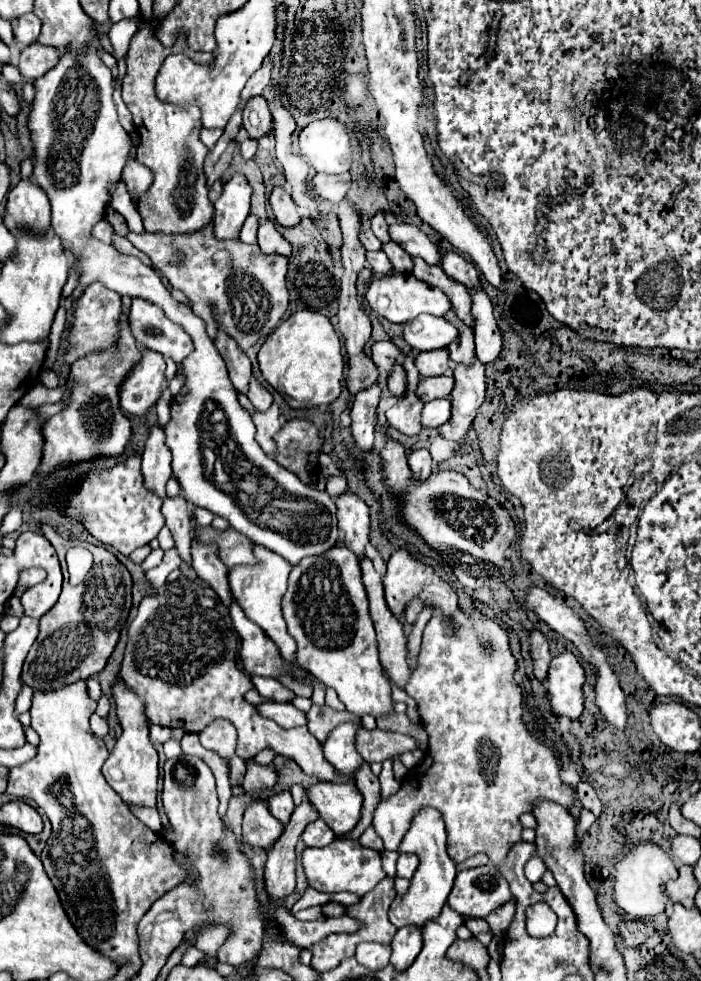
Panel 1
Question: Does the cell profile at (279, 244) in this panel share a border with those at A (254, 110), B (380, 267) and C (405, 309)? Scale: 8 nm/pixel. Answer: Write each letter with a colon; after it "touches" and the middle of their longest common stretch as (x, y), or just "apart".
A: apart
B: apart
C: apart

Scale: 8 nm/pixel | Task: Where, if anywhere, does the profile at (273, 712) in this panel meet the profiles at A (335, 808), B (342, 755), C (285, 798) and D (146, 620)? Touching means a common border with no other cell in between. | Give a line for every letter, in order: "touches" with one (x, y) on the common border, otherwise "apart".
A: apart
B: apart
C: apart
D: touches (276, 722)

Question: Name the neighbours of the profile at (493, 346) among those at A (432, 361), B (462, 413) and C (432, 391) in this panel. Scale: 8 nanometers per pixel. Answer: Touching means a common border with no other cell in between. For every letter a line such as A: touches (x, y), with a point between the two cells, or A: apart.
A: apart
B: touches (480, 360)
C: apart

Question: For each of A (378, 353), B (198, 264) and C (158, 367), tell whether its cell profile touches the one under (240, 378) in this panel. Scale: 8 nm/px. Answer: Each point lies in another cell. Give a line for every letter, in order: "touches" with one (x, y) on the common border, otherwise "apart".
A: apart
B: touches (231, 338)
C: apart

